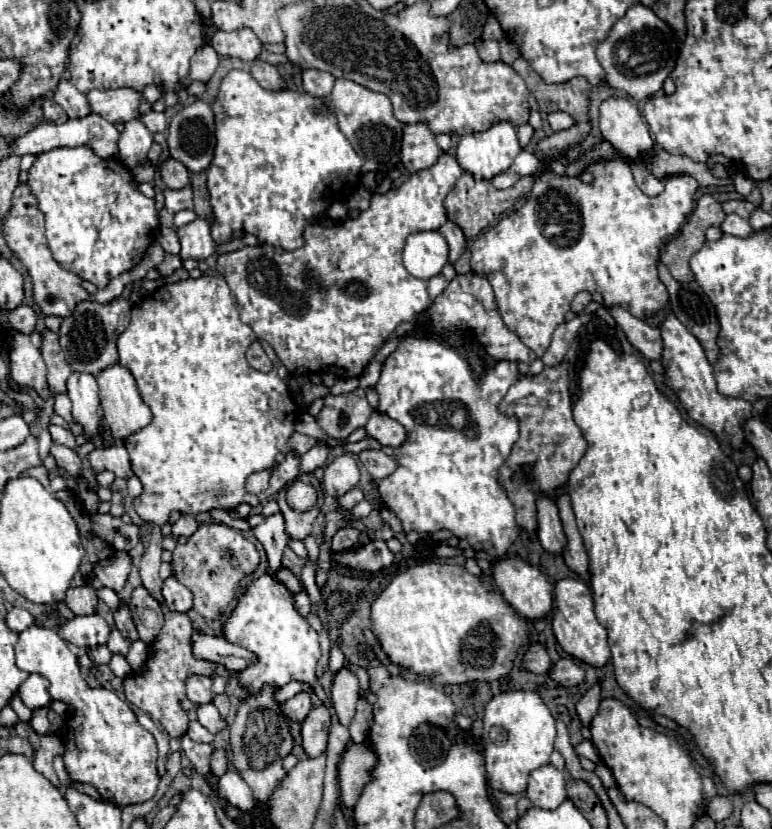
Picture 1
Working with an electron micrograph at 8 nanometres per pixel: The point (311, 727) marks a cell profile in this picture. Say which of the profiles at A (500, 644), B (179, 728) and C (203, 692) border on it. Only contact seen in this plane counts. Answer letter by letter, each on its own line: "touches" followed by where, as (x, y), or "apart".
A: apart
B: apart
C: apart

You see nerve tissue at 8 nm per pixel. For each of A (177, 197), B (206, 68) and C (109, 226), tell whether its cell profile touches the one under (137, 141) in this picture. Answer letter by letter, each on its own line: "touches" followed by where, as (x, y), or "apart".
A: apart
B: apart
C: touches (122, 164)

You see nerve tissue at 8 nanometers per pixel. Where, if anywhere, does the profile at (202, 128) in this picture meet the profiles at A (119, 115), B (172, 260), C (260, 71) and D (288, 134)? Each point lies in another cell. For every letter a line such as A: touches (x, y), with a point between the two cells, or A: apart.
A: apart
B: apart
C: apart
D: touches (214, 136)

